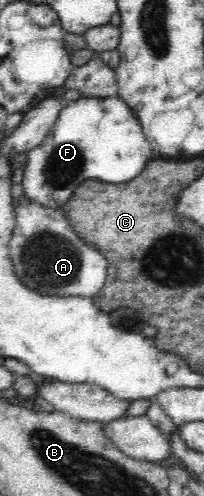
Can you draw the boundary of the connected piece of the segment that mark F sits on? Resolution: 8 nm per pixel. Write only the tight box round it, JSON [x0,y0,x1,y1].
[22,95,152,210]

